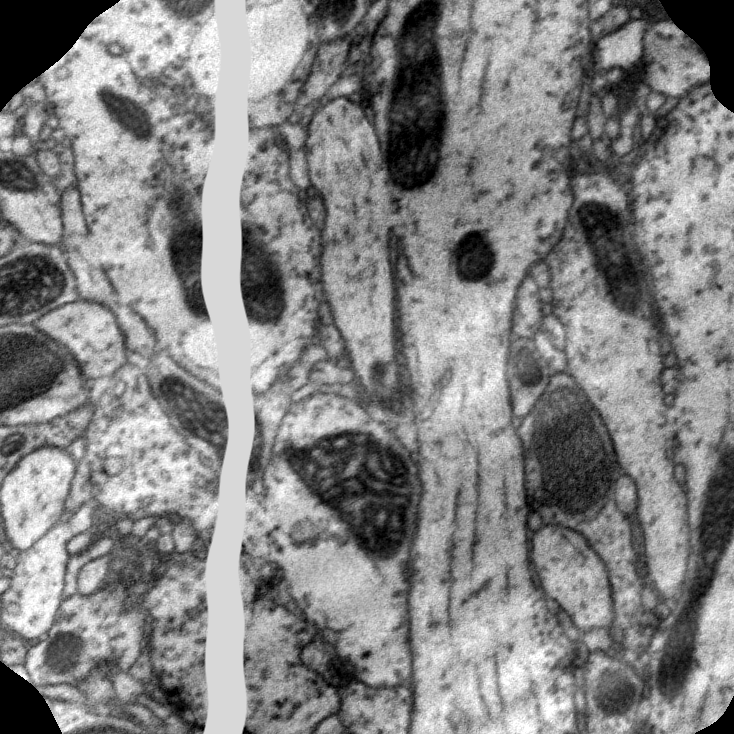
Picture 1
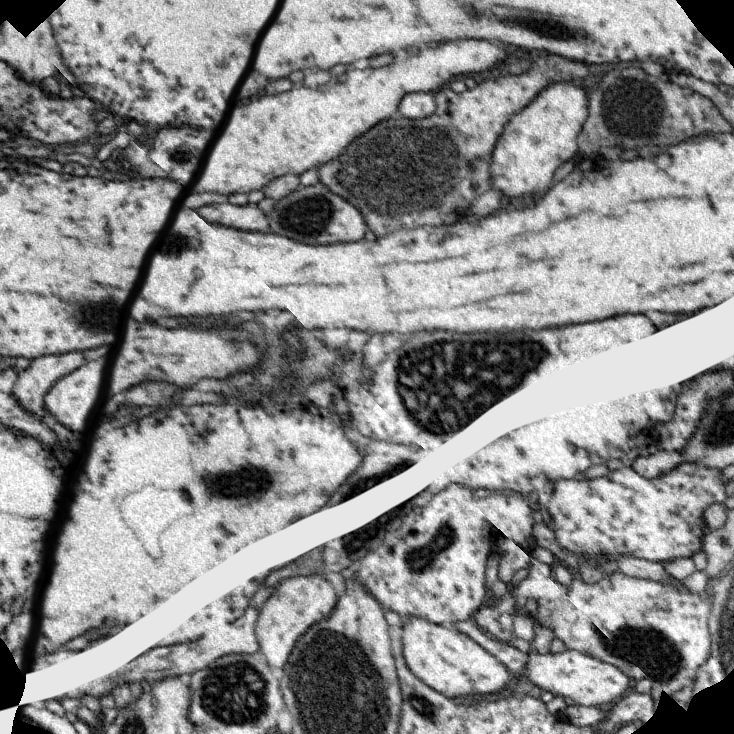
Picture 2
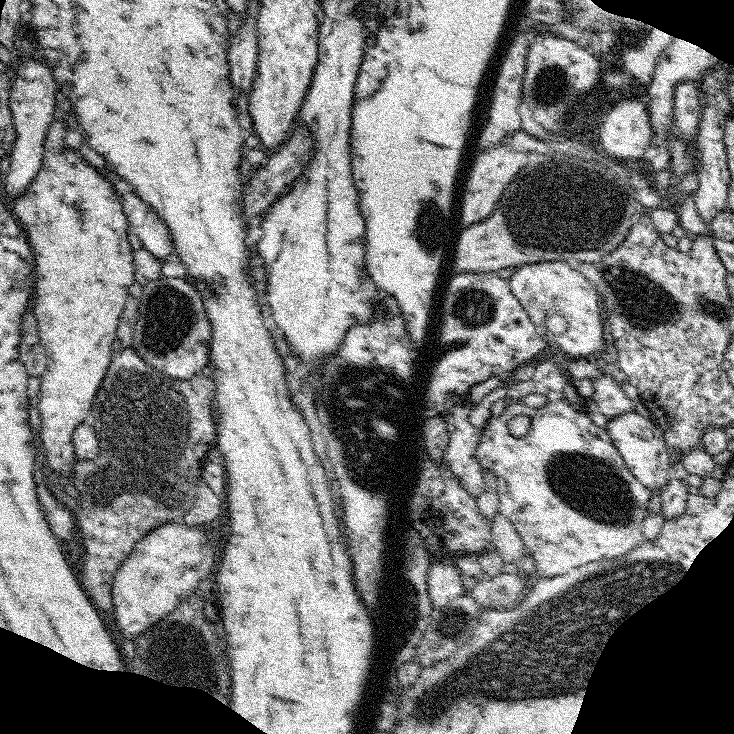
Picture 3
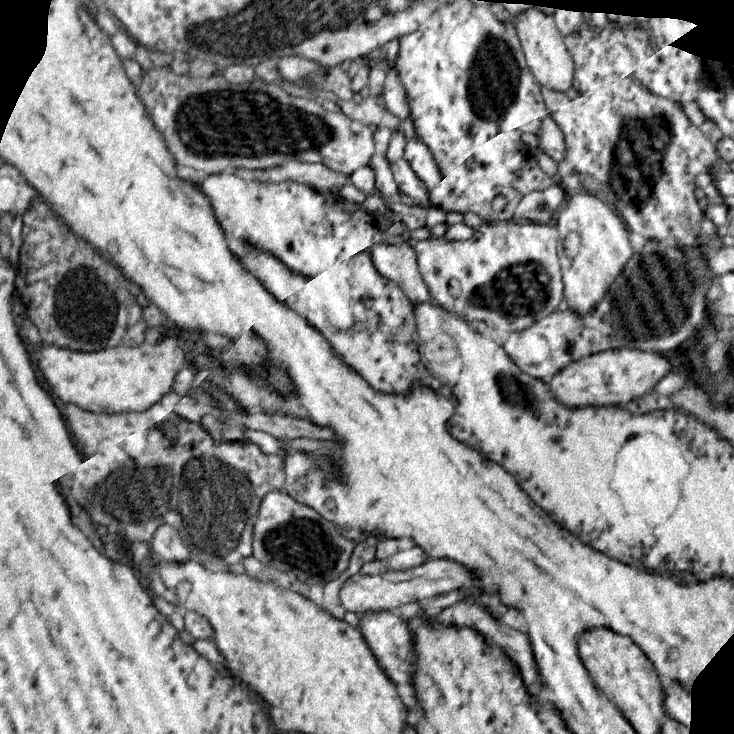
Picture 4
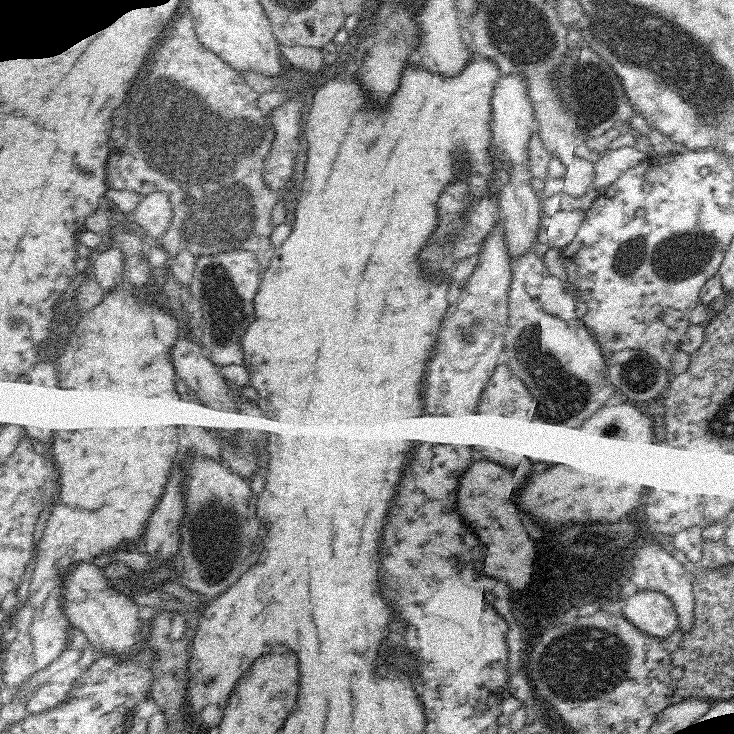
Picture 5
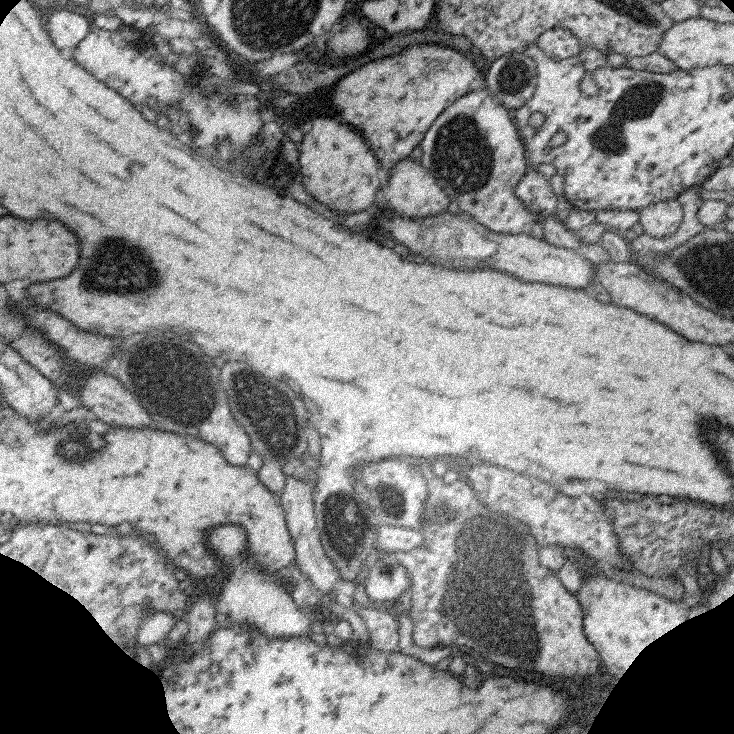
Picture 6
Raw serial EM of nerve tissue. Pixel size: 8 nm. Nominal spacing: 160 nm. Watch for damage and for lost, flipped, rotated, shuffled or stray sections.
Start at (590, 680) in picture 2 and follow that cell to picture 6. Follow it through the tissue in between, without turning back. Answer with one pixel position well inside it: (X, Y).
(695, 43)

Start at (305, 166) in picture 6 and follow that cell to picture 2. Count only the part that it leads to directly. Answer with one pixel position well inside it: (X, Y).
(301, 602)

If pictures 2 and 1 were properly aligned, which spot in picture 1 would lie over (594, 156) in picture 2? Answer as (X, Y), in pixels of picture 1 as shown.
(567, 653)

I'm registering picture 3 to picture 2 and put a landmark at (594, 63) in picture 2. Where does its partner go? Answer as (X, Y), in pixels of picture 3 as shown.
(118, 636)

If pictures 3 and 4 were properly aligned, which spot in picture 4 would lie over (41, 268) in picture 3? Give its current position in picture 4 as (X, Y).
(266, 681)

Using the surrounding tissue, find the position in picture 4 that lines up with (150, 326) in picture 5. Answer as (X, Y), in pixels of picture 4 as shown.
(275, 616)

